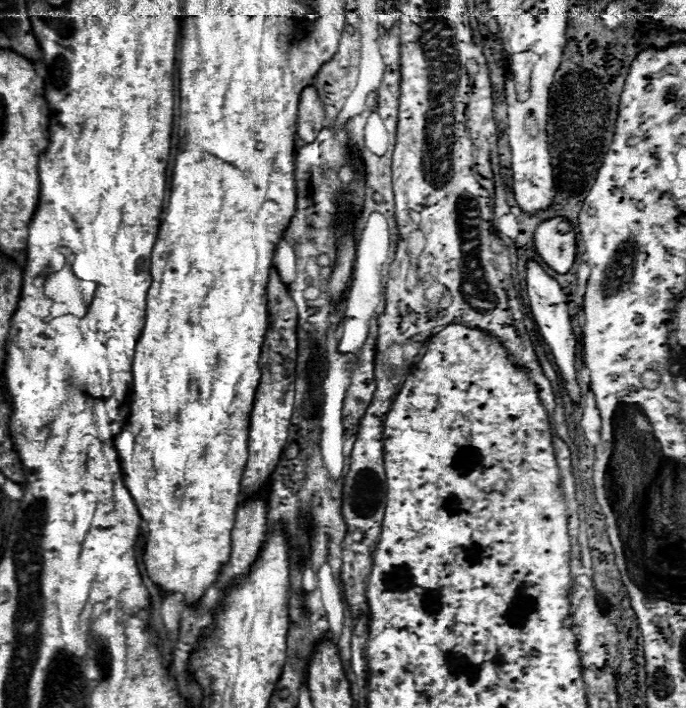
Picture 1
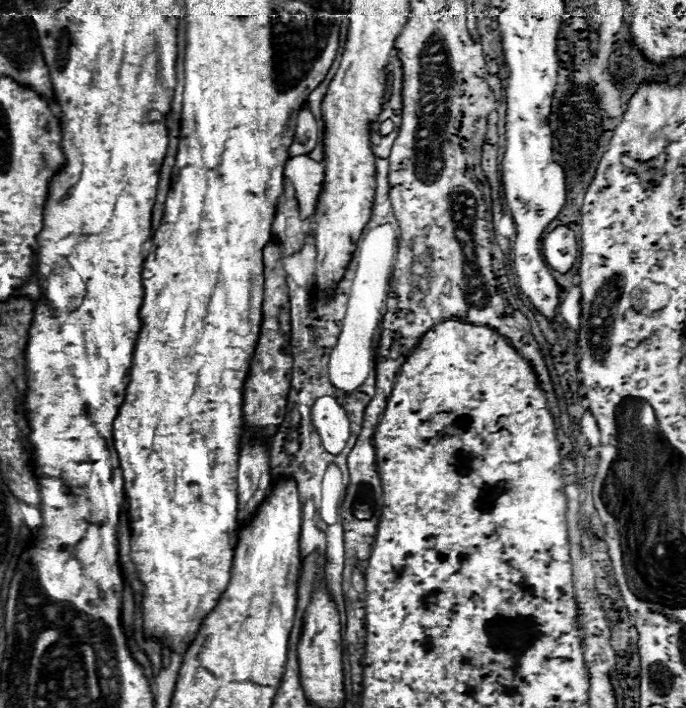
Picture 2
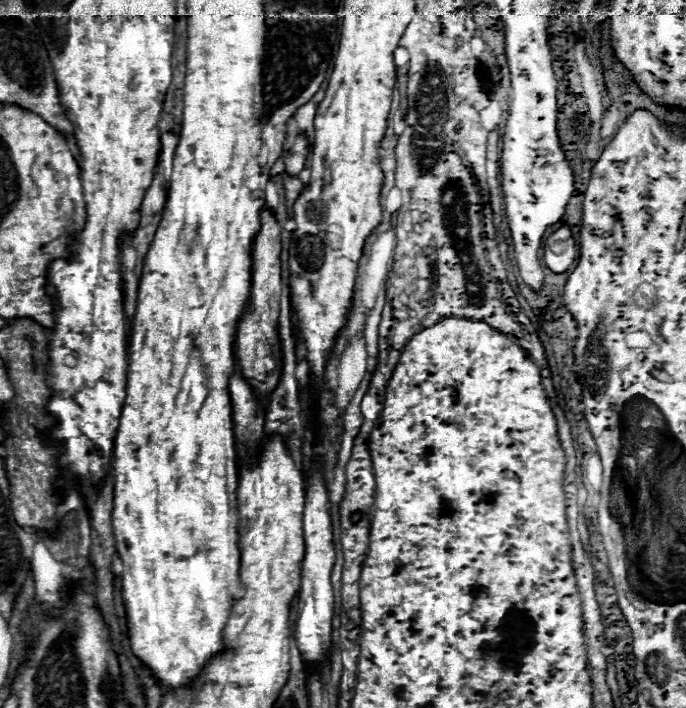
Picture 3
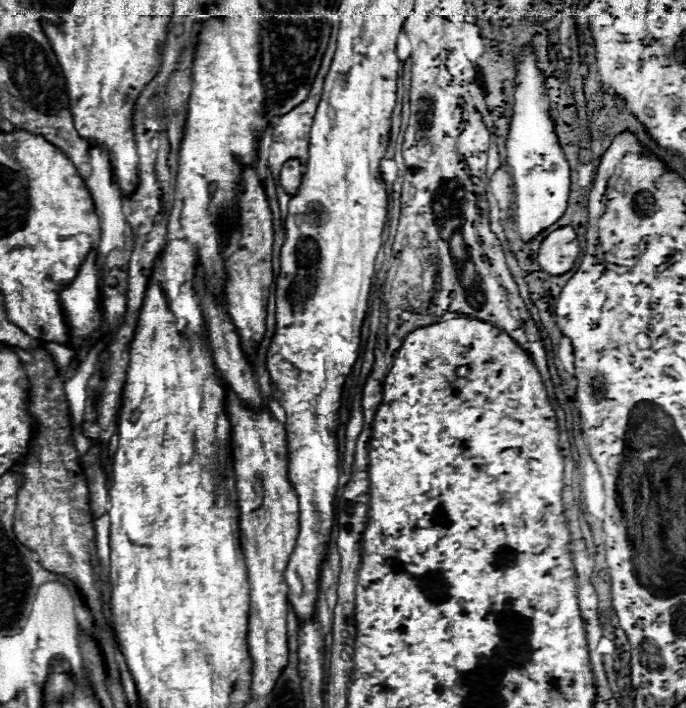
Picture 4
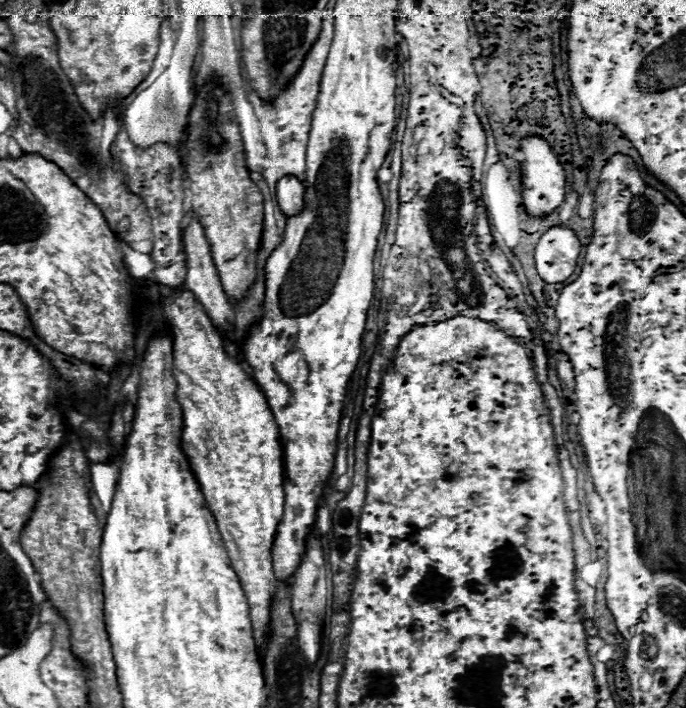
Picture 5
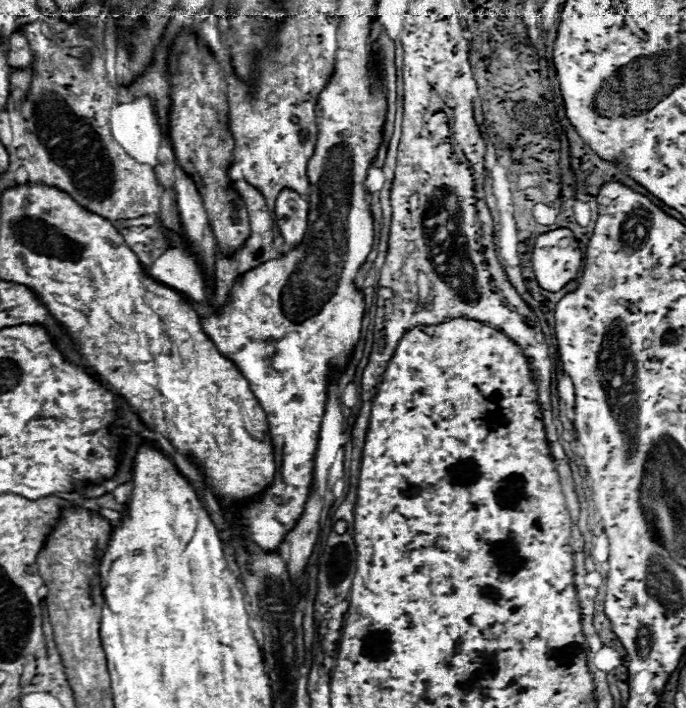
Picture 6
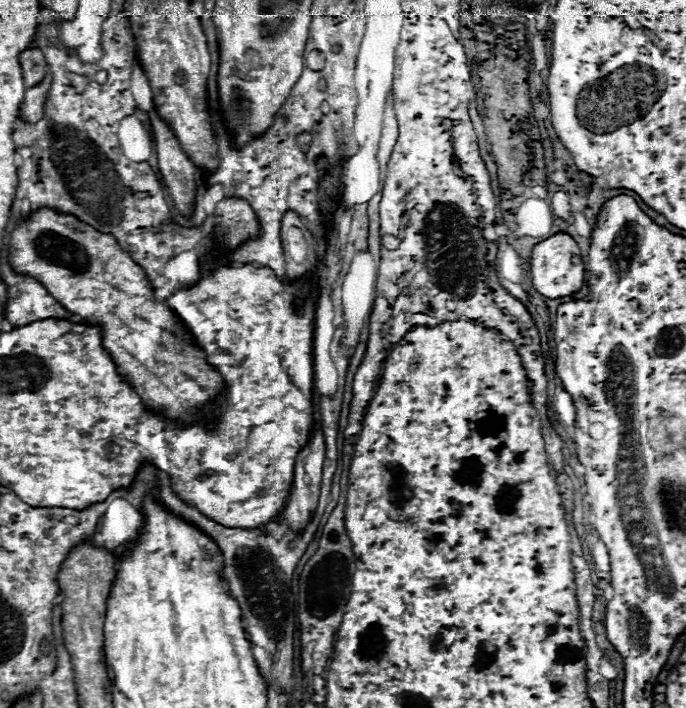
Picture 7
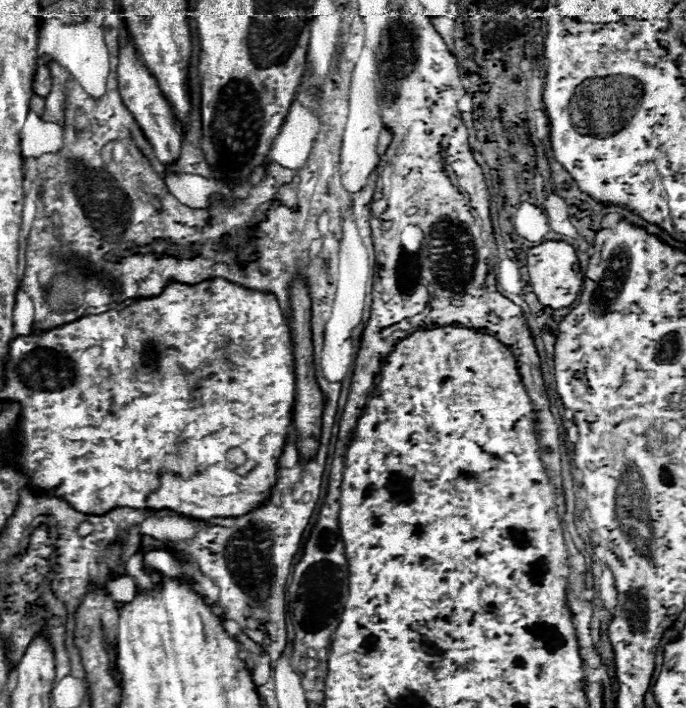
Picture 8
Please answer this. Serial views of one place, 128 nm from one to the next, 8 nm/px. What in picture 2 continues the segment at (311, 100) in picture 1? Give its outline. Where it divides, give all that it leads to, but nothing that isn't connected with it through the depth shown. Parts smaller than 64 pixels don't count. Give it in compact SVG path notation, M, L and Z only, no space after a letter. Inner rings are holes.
M304 102L298 110L296 132L294 132L294 140L290 146L290 156L312 152L316 146L316 140L318 140L318 124L316 124L316 118L310 112L308 104Z

